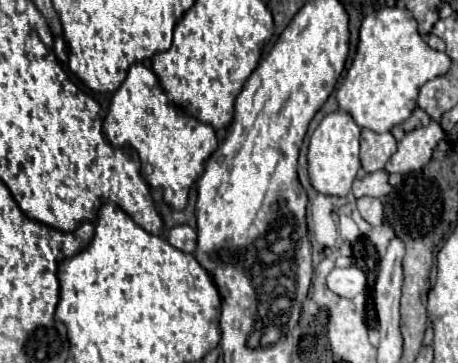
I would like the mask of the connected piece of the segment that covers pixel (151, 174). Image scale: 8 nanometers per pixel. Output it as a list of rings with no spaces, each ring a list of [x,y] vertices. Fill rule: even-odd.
[[[133,64],[125,82],[113,94],[103,132],[111,146],[131,146],[137,150],[143,162],[143,178],[151,188],[161,188],[165,202],[175,210],[187,206],[191,184],[203,174],[207,158],[217,148],[215,130],[171,106],[153,70],[143,64]]]

